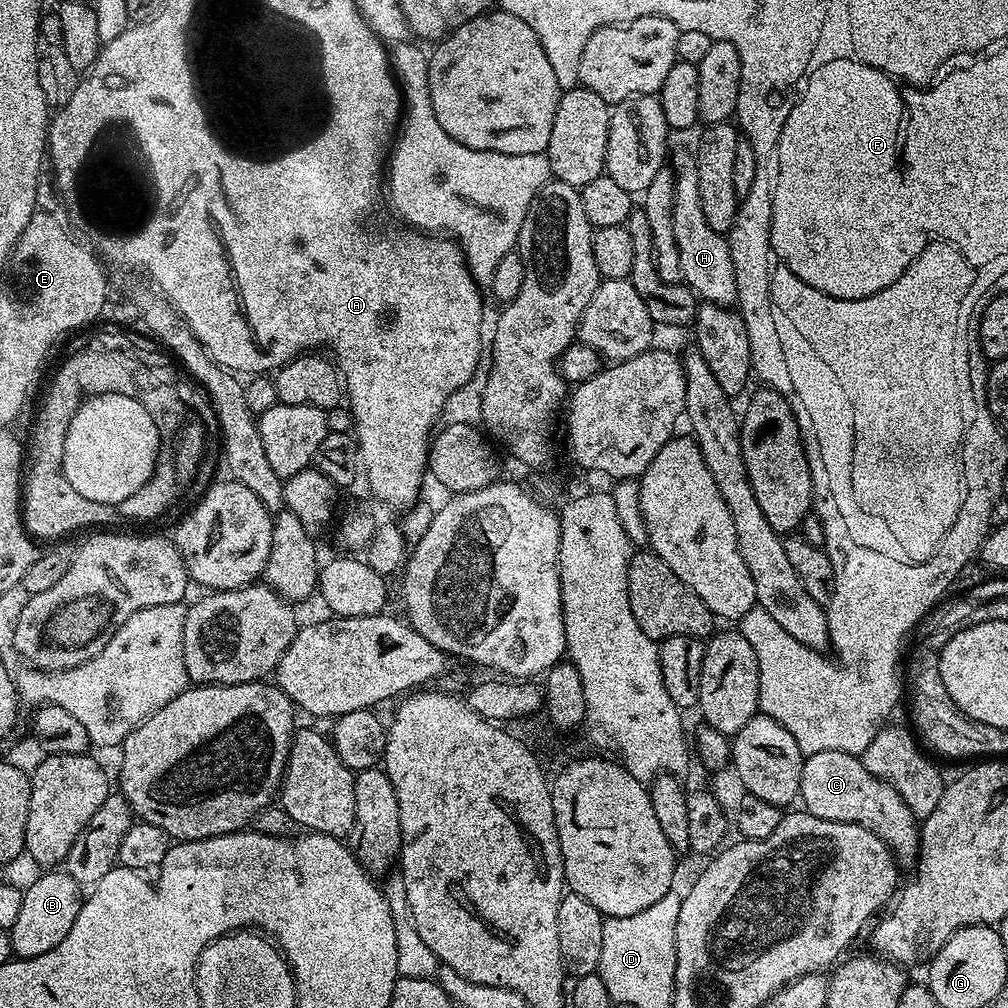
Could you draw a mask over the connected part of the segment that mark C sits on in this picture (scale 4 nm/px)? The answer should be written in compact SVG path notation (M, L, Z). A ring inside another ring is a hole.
M826 750L807 757L800 775L799 797L804 798L803 811L811 816L861 824L884 843L901 865L911 865L917 859L920 850L918 819L898 790L864 768L860 756Z

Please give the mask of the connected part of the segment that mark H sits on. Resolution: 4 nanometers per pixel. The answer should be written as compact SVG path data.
M680 148L671 153L670 156L670 167L672 169L672 177L676 185L674 186L674 240L678 246L678 259L682 262L682 280L683 283L687 284L693 292L696 293L697 297L701 301L709 304L717 304L723 308L732 308L737 303L736 298L736 275L734 274L734 262L730 258L730 246L728 245L727 239L721 233L710 230L710 222L706 222L706 216L702 214L702 200L698 198L698 162L696 161L695 155L691 151L688 152L684 148Z

